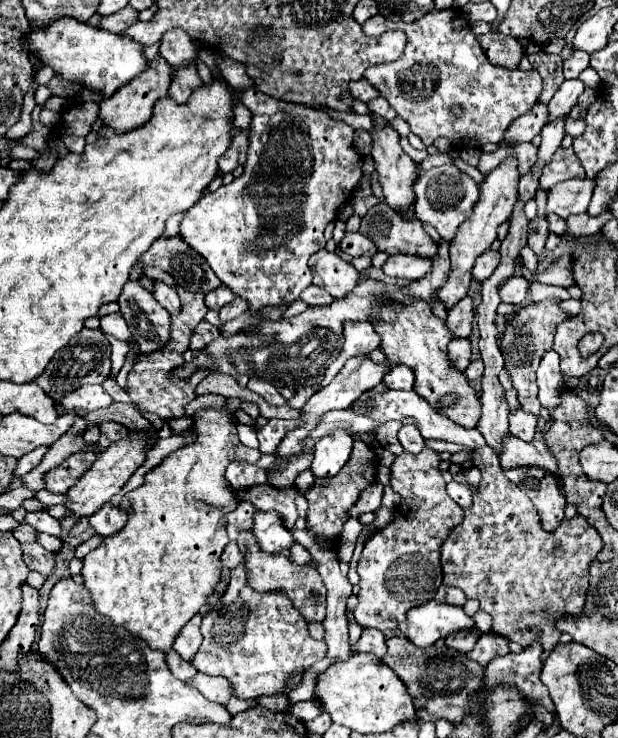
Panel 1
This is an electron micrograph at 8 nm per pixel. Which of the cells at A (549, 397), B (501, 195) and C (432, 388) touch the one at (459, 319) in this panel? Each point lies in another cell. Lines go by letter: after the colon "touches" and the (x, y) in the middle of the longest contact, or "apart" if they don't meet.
A: apart
B: touches (457, 301)
C: touches (448, 329)

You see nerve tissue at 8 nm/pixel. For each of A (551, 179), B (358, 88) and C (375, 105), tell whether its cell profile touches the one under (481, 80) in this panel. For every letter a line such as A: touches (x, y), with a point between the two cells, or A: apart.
A: apart
B: touches (372, 85)
C: touches (389, 104)

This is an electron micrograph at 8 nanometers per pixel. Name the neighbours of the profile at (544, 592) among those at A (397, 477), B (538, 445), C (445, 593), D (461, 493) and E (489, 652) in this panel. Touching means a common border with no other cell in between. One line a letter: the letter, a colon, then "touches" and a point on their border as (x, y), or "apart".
A: touches (443, 543)
B: touches (499, 462)
C: touches (457, 588)
D: touches (471, 497)
E: touches (499, 635)

